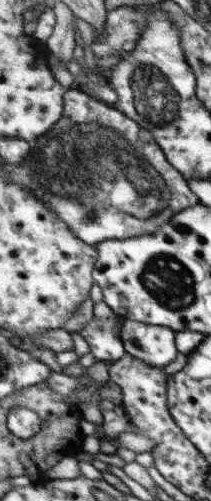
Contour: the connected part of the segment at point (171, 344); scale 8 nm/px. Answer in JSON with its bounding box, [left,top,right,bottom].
[121,320,178,366]

